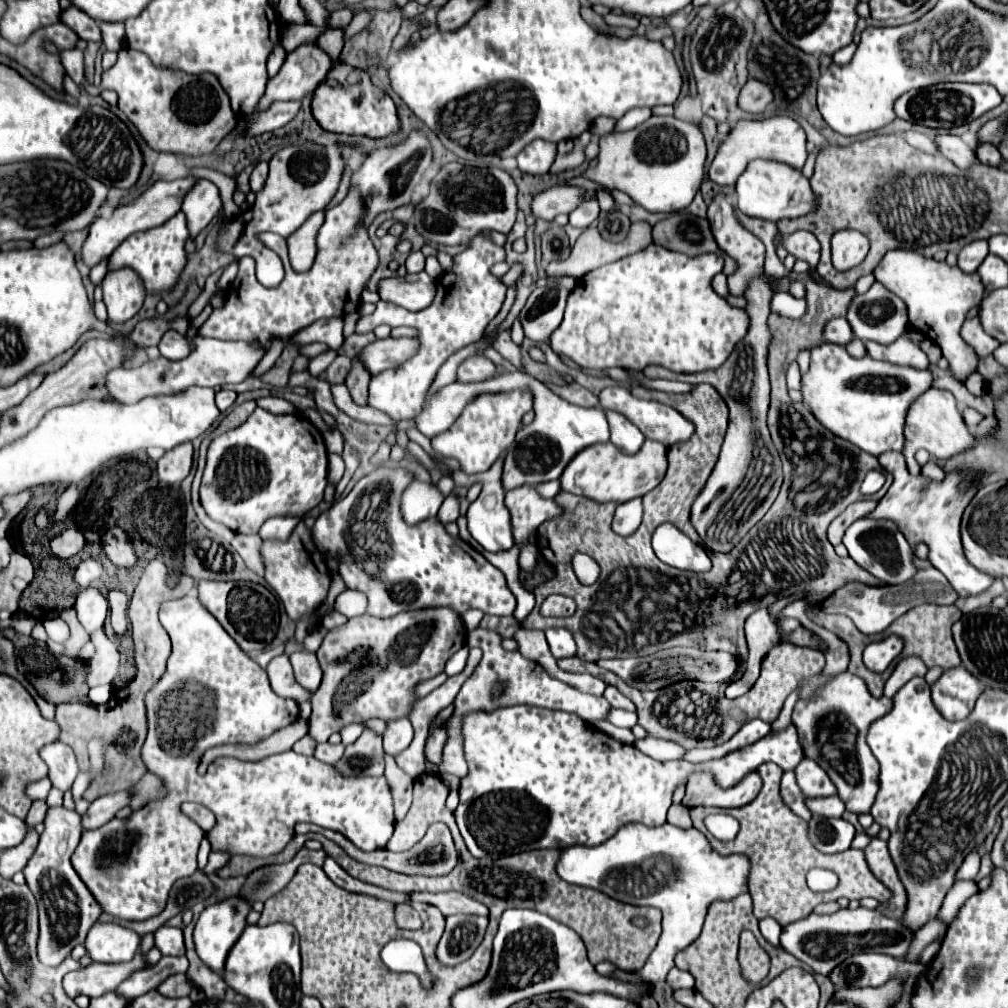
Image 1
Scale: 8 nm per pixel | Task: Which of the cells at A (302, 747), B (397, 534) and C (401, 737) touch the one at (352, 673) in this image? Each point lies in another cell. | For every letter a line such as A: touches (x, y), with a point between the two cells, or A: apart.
A: touches (312, 737)
B: touches (414, 610)
C: touches (397, 719)

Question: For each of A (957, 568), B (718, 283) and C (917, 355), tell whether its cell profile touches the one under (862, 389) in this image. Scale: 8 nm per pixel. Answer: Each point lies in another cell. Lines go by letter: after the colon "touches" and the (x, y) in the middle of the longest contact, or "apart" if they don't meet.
A: touches (889, 450)
B: apart
C: touches (896, 364)

